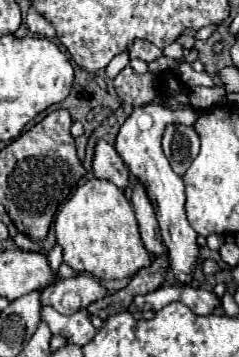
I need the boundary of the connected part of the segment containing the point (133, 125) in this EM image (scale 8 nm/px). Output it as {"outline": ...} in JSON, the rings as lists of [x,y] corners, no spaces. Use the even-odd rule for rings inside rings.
{"outline":[[[142,105],[136,107],[126,121],[122,123],[118,135],[116,135],[116,151],[118,155],[124,159],[124,163],[128,165],[130,173],[138,179],[138,183],[142,183],[142,187],[146,189],[146,195],[150,199],[150,203],[154,205],[156,211],[156,221],[160,225],[160,233],[162,233],[162,241],[168,247],[168,257],[170,257],[170,267],[176,275],[178,283],[188,283],[192,279],[192,269],[194,263],[198,259],[198,245],[196,245],[196,231],[190,227],[188,219],[186,219],[186,211],[184,211],[184,183],[182,177],[176,175],[170,167],[170,161],[166,159],[166,155],[162,153],[162,133],[166,129],[166,125],[172,123],[194,123],[196,121],[196,111],[170,111],[162,105]]]}

